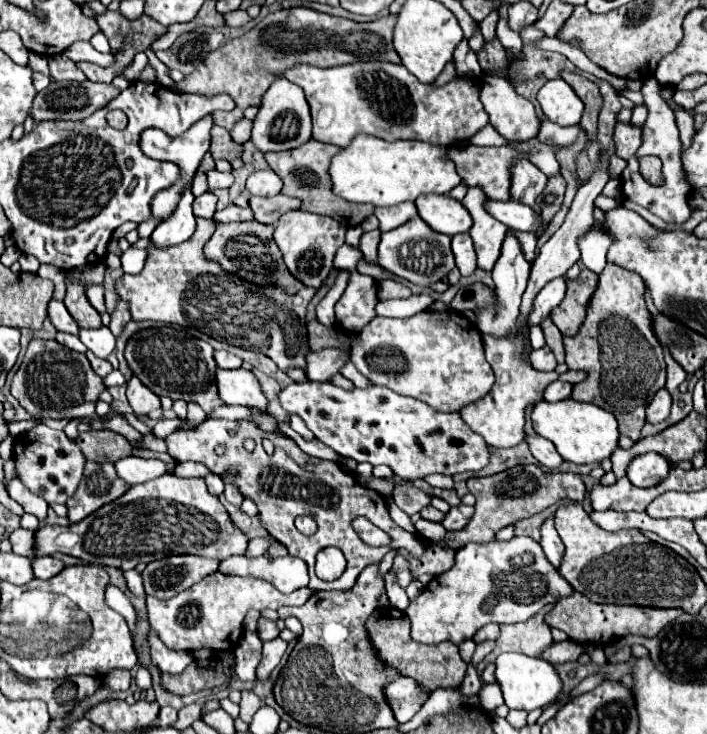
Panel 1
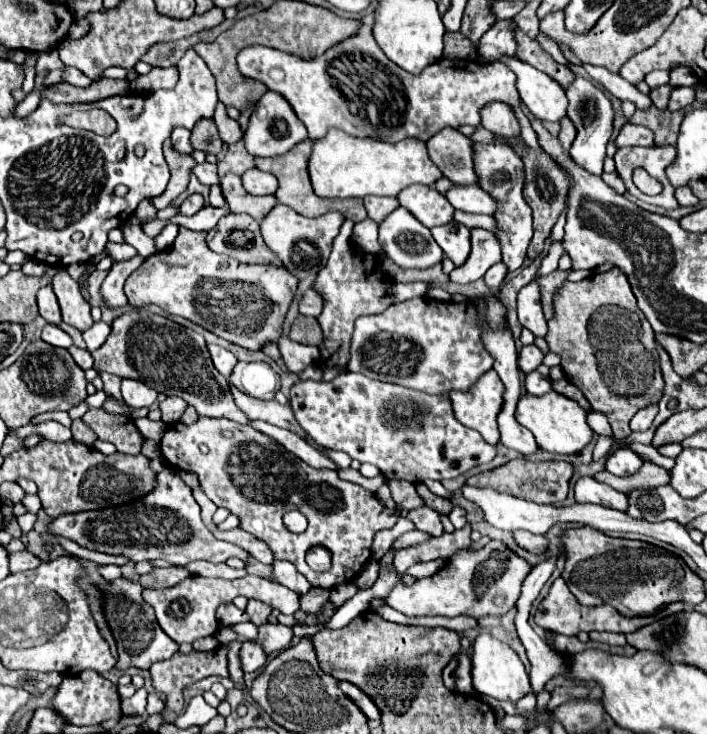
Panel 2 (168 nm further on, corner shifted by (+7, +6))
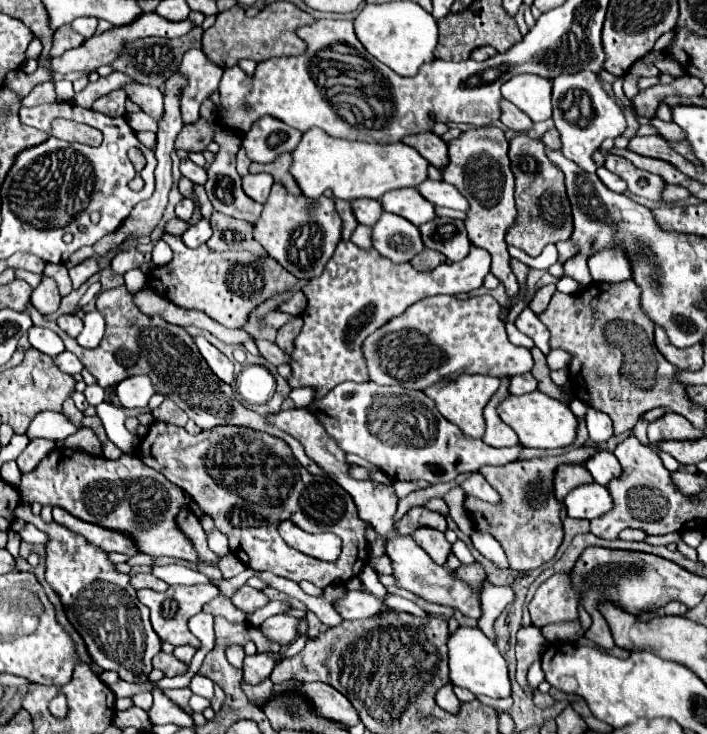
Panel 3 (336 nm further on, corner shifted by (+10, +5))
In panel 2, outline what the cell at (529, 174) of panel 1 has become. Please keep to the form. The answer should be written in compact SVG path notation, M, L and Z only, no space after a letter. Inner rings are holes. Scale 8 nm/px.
M477 143L475 145L475 171L479 175L479 187L483 187L487 193L491 193L499 203L501 209L495 213L495 219L499 223L499 241L503 247L503 261L509 267L509 271L515 271L523 265L525 261L525 251L527 245L531 241L533 235L533 227L531 227L531 219L533 219L533 211L531 207L525 203L523 197L523 185L525 185L525 169L521 159L513 153L511 147L507 147L505 143Z

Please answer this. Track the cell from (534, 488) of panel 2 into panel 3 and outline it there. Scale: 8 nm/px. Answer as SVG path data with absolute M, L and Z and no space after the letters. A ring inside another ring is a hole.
M560 466L554 476L554 492L556 498L562 500L572 488L592 482L592 476L586 472L584 466Z

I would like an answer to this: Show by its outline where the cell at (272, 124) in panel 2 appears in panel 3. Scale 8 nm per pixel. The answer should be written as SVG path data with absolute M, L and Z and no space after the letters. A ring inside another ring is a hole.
M264 116L252 124L242 138L242 148L252 162L268 164L282 152L292 152L302 134L272 116Z

